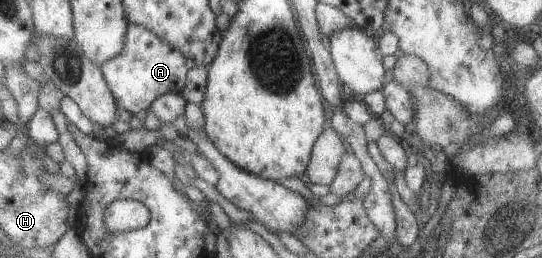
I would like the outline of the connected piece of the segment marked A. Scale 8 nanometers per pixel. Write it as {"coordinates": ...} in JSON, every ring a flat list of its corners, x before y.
{"coordinates":[[134,23,129,26,125,50,100,66,113,90,117,107,133,112,133,115,150,108,162,95,173,92,182,94,187,87,191,67,181,48,173,48,173,44,165,42,165,38,155,34,151,28]]}

